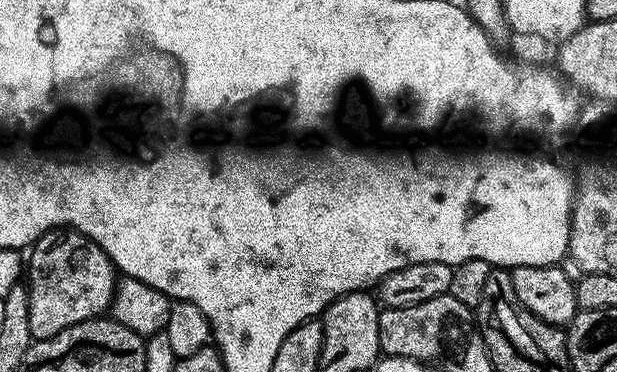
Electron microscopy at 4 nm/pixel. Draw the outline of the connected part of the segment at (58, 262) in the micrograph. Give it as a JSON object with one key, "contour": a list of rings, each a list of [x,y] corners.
{"contour":[[[53,229],[31,244],[32,256],[26,259],[26,288],[29,299],[29,325],[33,340],[54,337],[70,325],[78,325],[87,319],[103,316],[116,294],[118,272],[108,260],[108,254],[93,239],[87,239],[79,231]]]}

